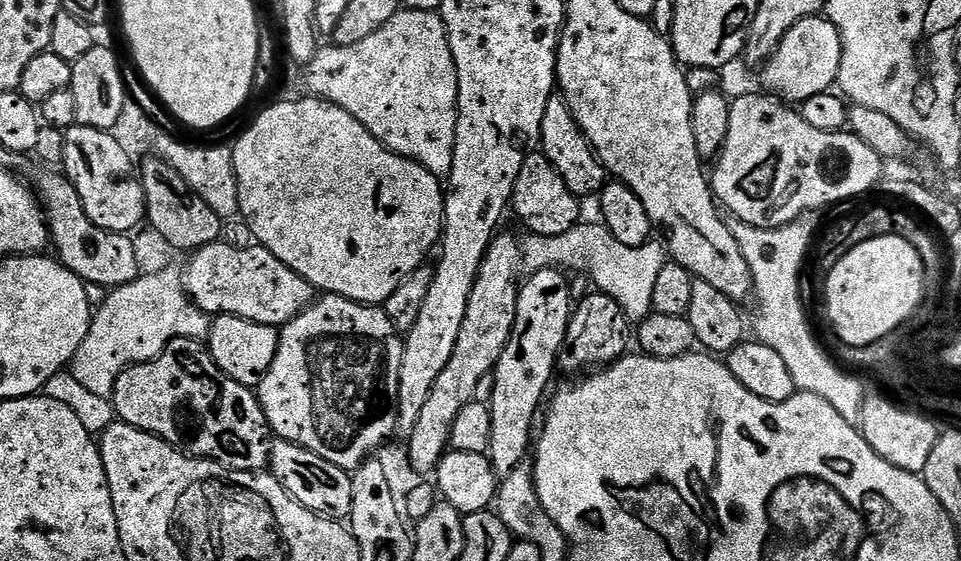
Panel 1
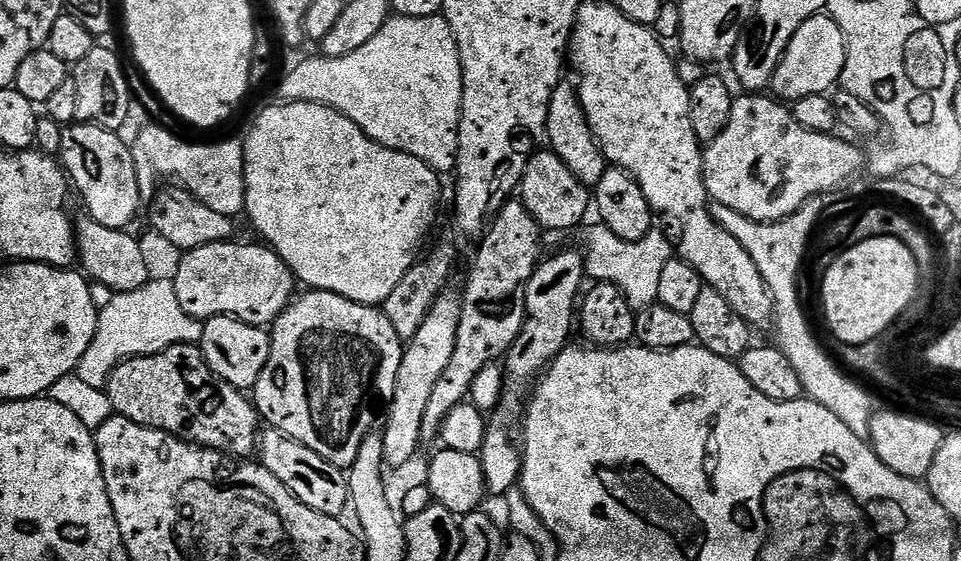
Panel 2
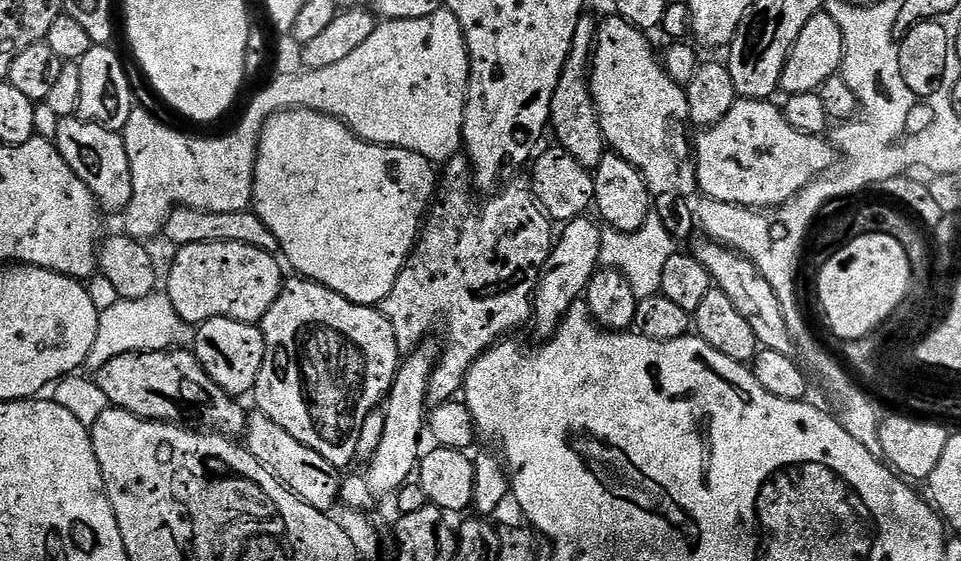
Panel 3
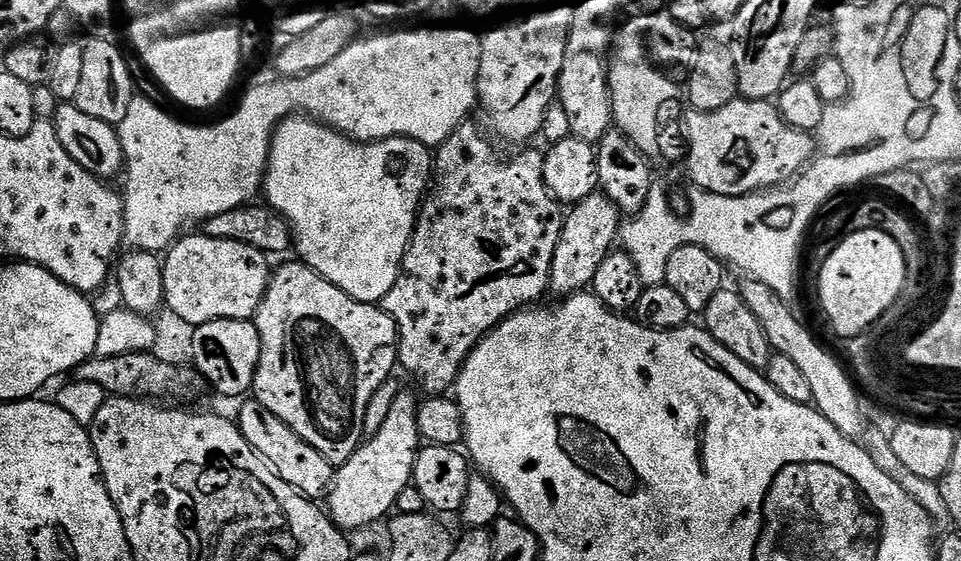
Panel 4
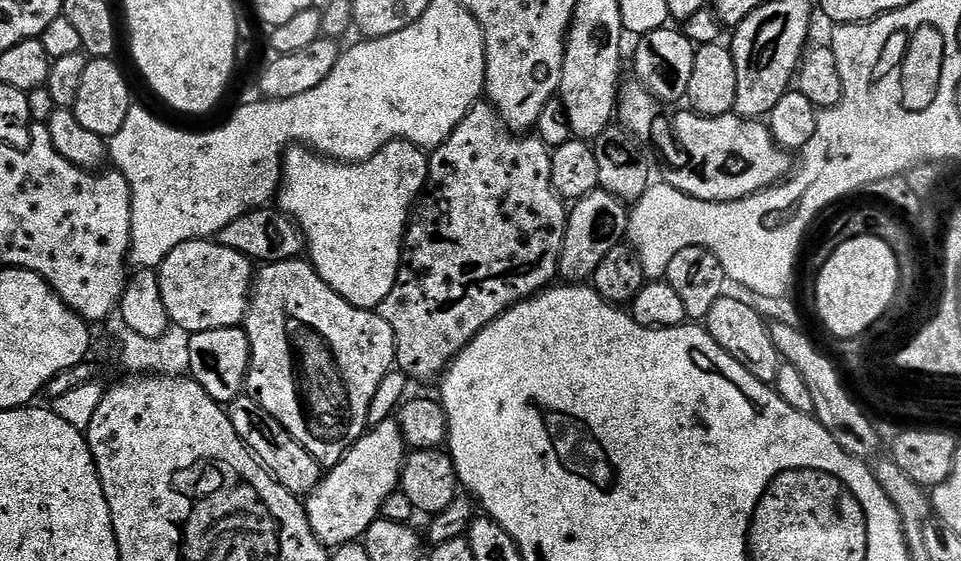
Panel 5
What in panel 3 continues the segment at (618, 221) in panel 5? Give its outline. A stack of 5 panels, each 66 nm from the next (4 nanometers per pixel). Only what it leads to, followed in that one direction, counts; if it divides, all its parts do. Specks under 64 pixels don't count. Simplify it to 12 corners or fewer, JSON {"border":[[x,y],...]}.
{"border":[[563,225],[532,301],[550,338],[601,267],[601,225]]}

